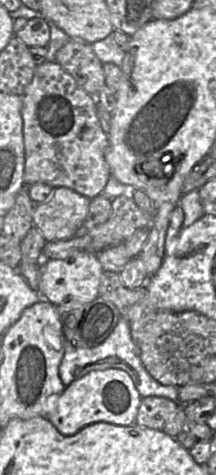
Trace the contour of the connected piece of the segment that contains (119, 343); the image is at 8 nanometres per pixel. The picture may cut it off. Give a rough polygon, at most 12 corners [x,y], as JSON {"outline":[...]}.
{"outline":[[126,319],[92,348],[65,339],[59,376],[67,387],[96,370],[126,371],[141,397],[178,401],[178,388],[145,369]]}

